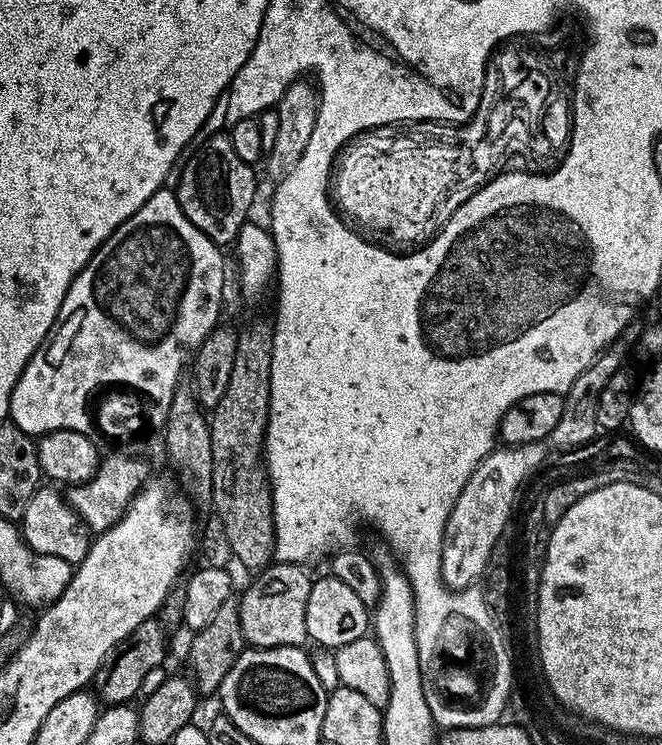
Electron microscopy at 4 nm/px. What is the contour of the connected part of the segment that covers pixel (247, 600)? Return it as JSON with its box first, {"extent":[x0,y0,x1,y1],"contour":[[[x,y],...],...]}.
{"extent":[239,563,313,647],"contour":[[[271,563],[253,579],[254,584],[239,596],[239,625],[249,647],[301,647],[307,643],[306,604],[313,579],[305,572],[298,564]]]}

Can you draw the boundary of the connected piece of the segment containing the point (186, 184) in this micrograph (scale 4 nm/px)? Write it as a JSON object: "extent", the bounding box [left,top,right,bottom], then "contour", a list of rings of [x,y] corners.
{"extent":[178,134,257,246],"contour":[[[228,134],[210,137],[190,156],[183,161],[184,169],[183,164],[179,169],[178,195],[182,210],[186,218],[190,218],[190,222],[194,222],[194,226],[198,226],[202,234],[206,234],[206,238],[221,246],[231,245],[244,222],[249,219],[248,211],[256,200],[257,169],[238,158],[231,135]]]}

